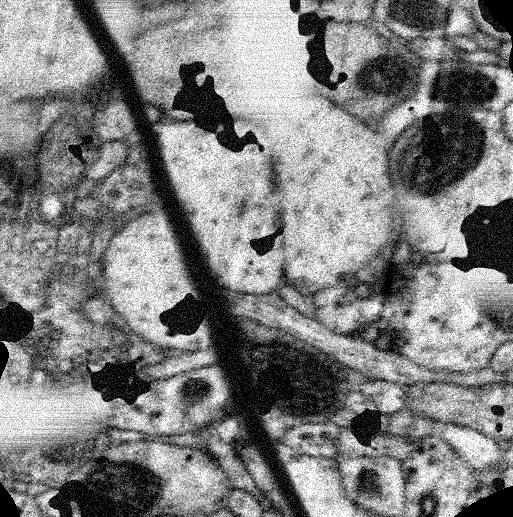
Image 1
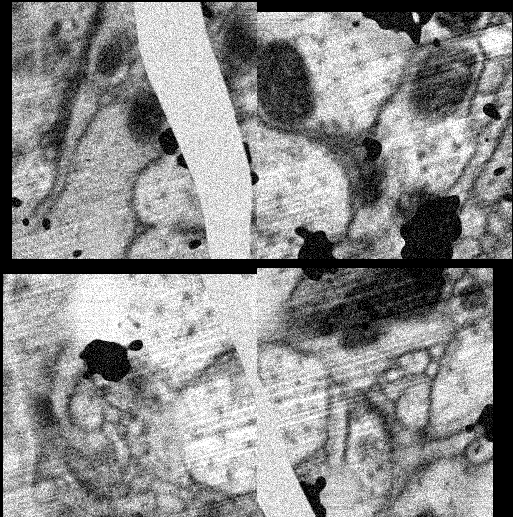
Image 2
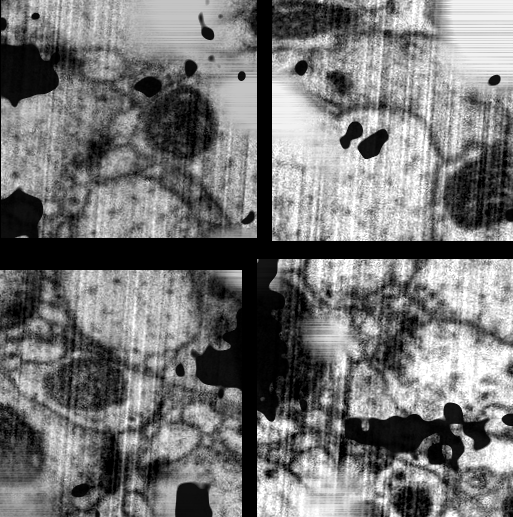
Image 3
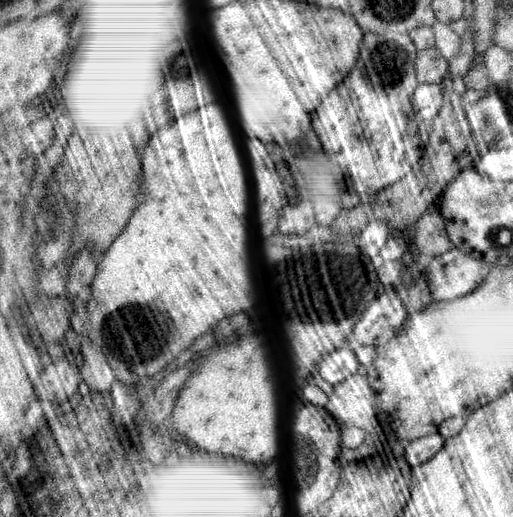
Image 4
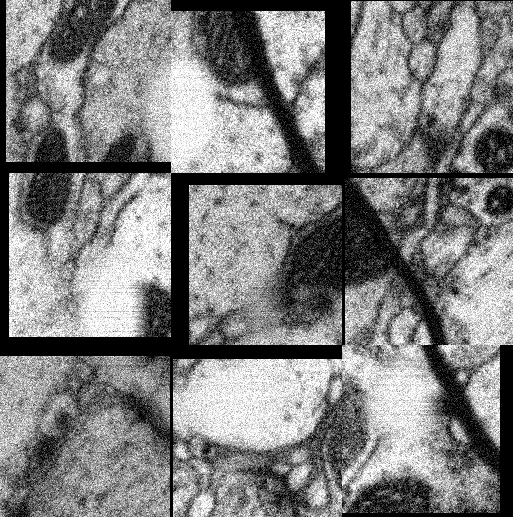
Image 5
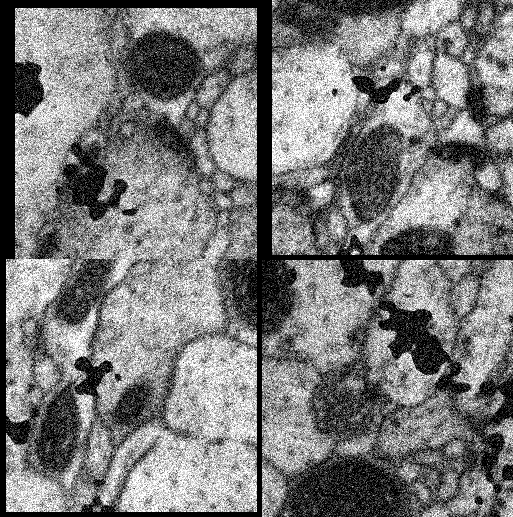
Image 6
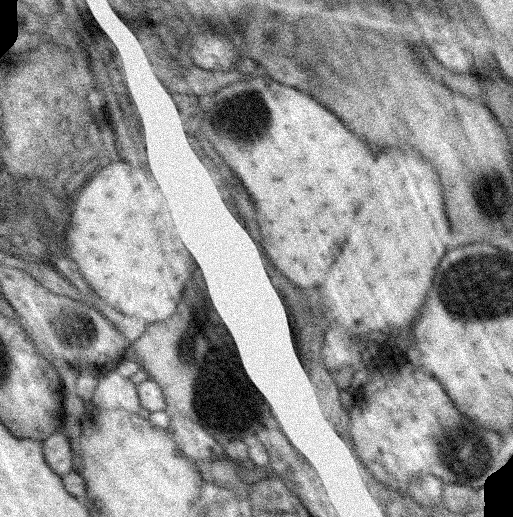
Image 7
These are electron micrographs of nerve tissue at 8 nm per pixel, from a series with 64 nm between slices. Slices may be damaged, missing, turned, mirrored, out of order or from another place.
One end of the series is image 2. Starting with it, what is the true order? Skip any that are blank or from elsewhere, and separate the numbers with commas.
2, 1, 7, 4, 3, 5, 6

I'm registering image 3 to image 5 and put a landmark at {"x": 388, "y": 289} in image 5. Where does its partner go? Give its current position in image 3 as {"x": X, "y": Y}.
{"x": 233, "y": 399}

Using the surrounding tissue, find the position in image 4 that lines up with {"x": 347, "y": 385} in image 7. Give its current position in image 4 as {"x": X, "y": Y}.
{"x": 334, "y": 199}

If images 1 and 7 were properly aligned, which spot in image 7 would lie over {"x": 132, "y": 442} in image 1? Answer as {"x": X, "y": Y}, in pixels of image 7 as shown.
{"x": 17, "y": 328}

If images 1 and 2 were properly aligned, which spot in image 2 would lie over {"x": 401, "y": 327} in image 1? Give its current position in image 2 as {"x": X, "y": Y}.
{"x": 414, "y": 182}

